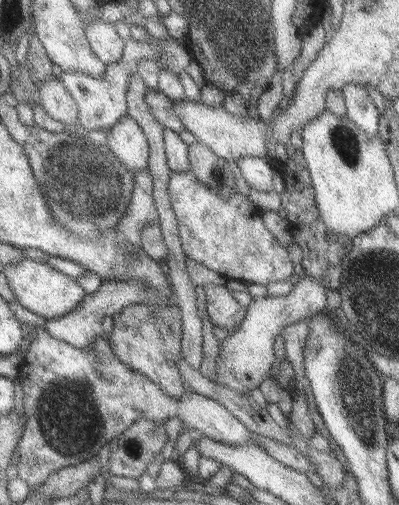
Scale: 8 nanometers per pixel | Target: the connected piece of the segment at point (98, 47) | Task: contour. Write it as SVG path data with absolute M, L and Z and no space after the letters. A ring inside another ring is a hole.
M92 19L84 25L83 34L92 54L105 65L116 63L123 51L123 40L117 36L115 28L108 22Z

